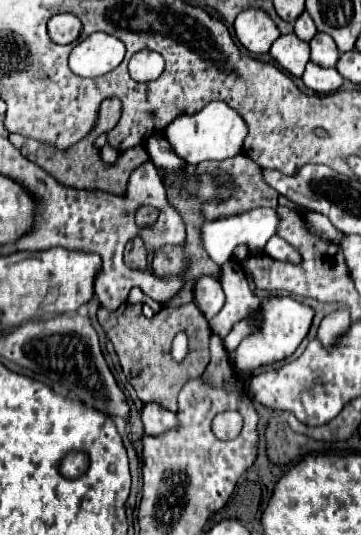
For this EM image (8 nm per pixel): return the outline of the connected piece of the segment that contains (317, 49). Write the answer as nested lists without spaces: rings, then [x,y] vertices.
[[[316,34],[312,40],[310,40],[310,60],[320,64],[320,66],[334,66],[340,58],[340,50],[336,48],[336,42],[332,40],[332,36],[328,34]]]

